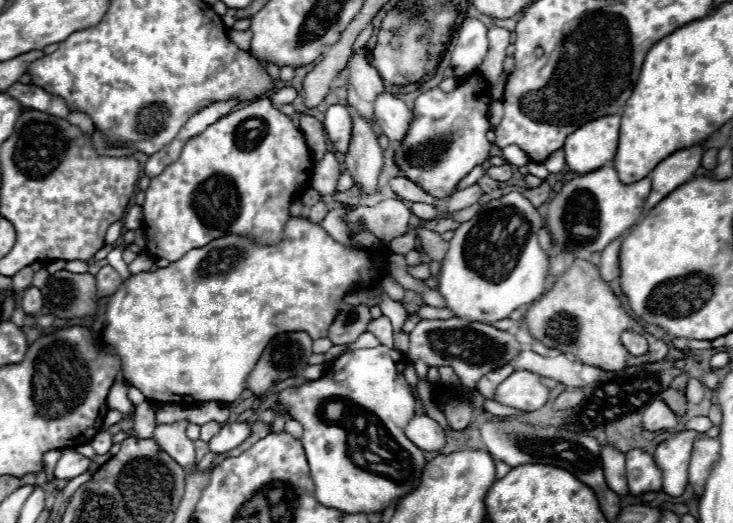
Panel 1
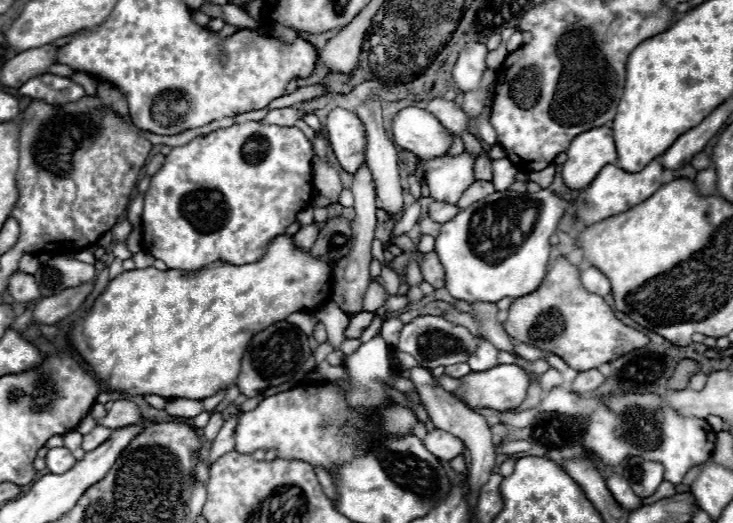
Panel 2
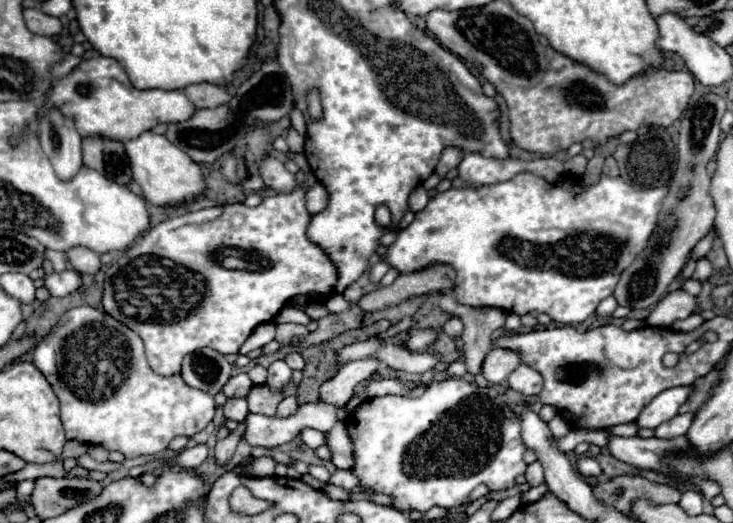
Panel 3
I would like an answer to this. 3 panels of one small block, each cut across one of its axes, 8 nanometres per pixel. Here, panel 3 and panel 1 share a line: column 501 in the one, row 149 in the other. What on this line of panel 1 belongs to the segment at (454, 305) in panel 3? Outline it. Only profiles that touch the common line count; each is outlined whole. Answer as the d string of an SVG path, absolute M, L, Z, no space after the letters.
M300 114L300 126L302 132L306 136L308 148L312 150L312 160L320 162L320 158L328 152L328 144L324 140L324 126L320 120L308 116L308 114Z

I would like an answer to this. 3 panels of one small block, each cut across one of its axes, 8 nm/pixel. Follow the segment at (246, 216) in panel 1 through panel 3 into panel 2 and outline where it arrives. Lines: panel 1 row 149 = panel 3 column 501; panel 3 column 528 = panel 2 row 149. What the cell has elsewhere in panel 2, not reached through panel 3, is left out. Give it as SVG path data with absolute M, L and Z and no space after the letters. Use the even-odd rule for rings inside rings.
M246 122L246 124L234 124L228 128L220 128L208 136L198 136L184 146L172 148L172 152L166 156L162 168L152 176L150 188L144 194L144 212L142 212L142 248L144 248L144 252L154 256L156 260L162 260L172 270L198 270L210 262L216 262L216 260L222 260L228 264L248 264L248 262L260 260L266 252L266 244L272 238L282 236L286 232L286 228L292 222L296 222L296 214L308 206L312 192L314 192L312 156L314 156L312 142L304 136L304 132L300 128L260 124L260 122ZM258 146L262 148L262 156L258 156L258 152L256 152Z

